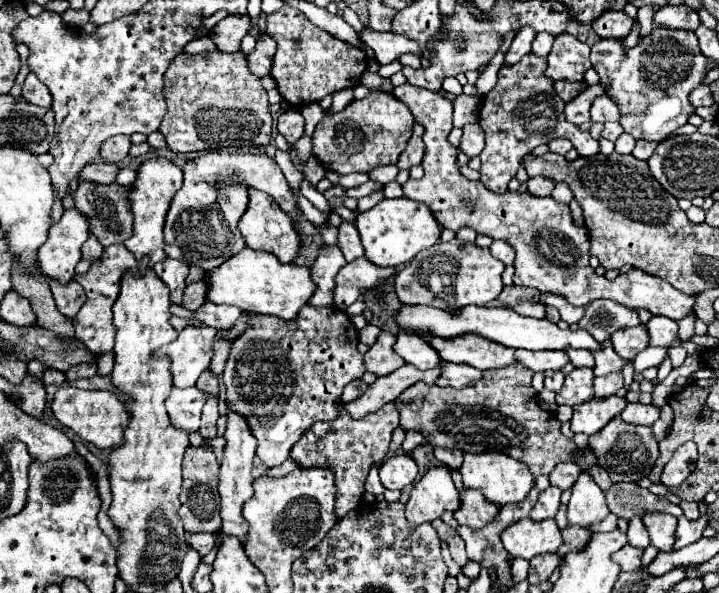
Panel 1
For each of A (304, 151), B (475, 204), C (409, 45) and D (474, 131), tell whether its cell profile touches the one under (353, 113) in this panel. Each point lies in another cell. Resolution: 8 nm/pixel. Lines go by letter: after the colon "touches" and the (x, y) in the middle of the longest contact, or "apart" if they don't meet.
A: touches (311, 144)
B: touches (405, 104)
C: apart
D: apart

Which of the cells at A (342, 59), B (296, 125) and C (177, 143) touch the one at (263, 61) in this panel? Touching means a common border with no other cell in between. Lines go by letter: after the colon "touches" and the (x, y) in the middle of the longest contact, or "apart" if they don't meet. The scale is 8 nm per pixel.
A: touches (275, 49)
B: apart
C: touches (248, 68)

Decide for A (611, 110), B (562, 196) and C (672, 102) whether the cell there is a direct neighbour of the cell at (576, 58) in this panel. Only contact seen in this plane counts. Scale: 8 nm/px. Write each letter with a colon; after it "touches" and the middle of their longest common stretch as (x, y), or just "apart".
A: apart
B: apart
C: touches (590, 58)

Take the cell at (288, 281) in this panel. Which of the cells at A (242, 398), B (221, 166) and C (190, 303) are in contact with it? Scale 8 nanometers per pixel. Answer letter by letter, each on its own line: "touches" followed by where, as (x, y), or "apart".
A: touches (279, 317)
B: touches (227, 259)
C: touches (209, 288)

